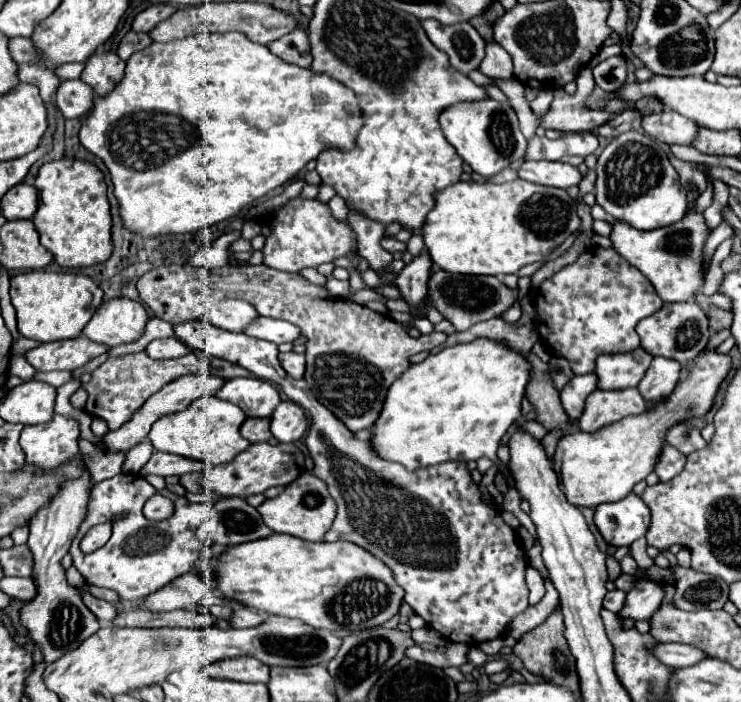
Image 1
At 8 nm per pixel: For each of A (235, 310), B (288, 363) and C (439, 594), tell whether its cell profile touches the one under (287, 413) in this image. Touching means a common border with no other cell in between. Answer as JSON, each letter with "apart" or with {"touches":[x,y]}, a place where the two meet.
{"A":"apart","B":"apart","C":{"touches":[306,414]}}

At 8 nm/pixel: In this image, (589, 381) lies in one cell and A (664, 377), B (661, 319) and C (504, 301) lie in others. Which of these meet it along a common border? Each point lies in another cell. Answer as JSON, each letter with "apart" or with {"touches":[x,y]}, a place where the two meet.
{"A":"apart","B":"apart","C":"apart"}

